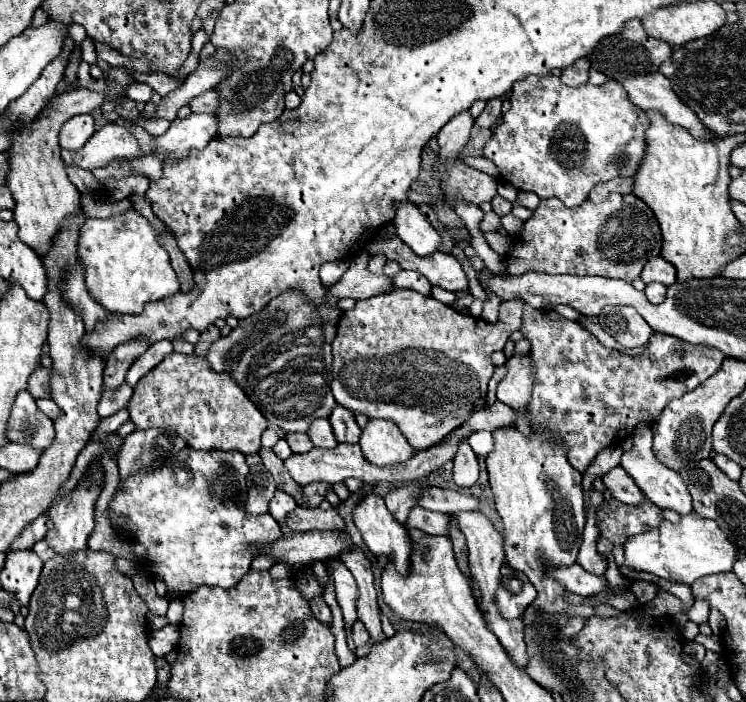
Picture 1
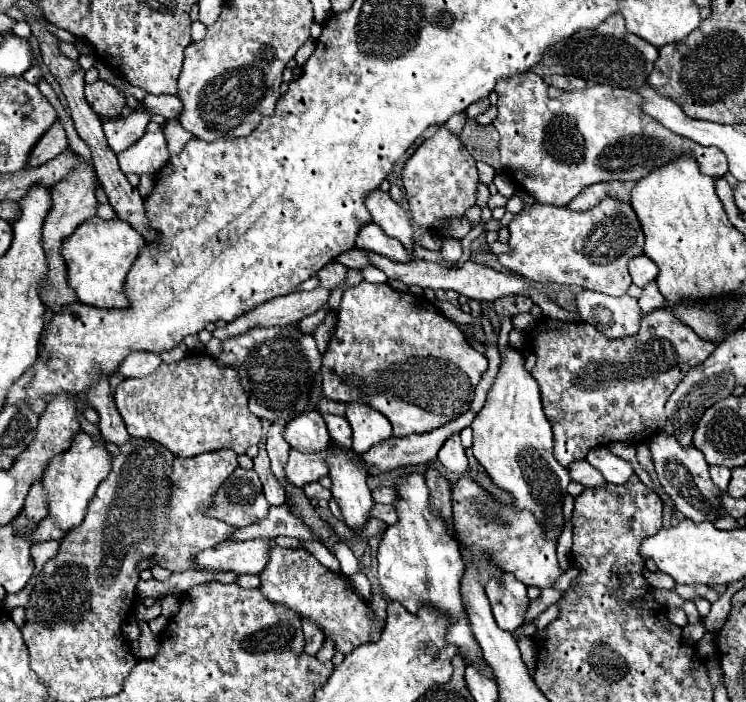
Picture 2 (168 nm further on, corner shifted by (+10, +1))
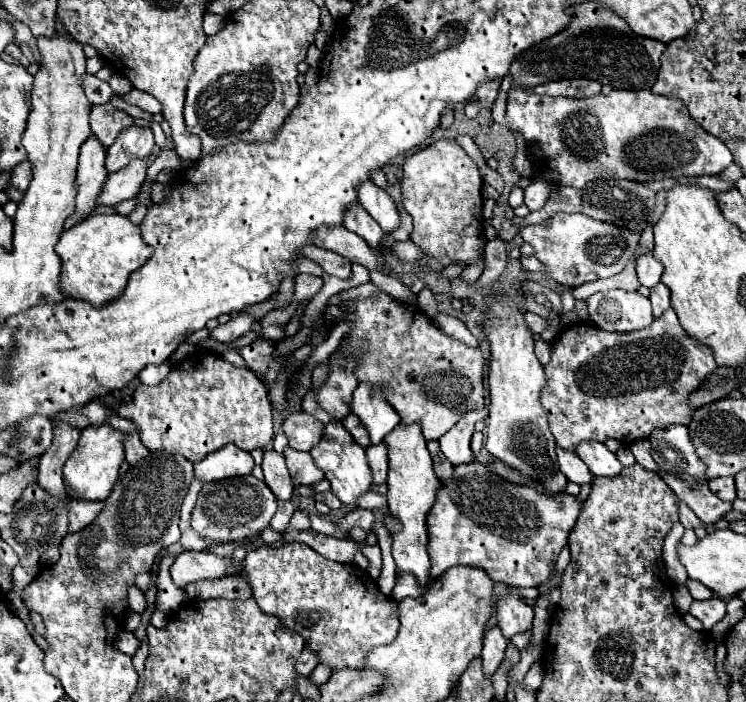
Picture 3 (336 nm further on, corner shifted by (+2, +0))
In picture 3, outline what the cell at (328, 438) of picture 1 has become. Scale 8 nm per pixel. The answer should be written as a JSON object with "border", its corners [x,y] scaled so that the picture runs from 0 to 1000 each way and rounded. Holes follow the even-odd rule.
{"border":[[[398,585],[382,594],[379,617],[387,625],[387,637],[398,642],[414,642],[420,634],[425,634],[425,628],[430,628],[433,603],[425,600],[420,591]]]}

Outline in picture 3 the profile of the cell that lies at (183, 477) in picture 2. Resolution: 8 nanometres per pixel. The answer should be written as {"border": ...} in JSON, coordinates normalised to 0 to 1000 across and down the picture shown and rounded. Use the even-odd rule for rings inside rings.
{"border":[[[312,631],[280,645],[272,657],[261,660],[261,679],[272,682],[272,688],[294,685],[318,677],[334,677],[339,671],[339,651],[336,645],[320,640]]]}

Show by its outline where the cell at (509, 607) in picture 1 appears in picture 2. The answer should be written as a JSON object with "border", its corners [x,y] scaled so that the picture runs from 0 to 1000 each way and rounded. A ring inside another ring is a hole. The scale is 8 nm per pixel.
{"border":[[[669,812],[653,826],[650,843],[669,895],[688,900],[701,889],[704,869],[709,863],[706,835],[701,829],[696,829],[688,818]]]}

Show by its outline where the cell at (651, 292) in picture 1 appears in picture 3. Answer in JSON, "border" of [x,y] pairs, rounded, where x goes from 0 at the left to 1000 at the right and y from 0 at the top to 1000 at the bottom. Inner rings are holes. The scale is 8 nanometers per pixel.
{"border":[[[881,403],[878,409],[873,409],[873,420],[870,420],[873,432],[875,432],[875,452],[886,452],[899,434],[897,434],[897,412],[889,403]]]}

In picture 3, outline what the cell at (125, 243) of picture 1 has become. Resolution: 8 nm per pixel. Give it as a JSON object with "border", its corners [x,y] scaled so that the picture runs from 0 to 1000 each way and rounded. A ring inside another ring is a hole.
{"border":[[[122,306],[82,332],[79,346],[74,349],[74,360],[84,375],[79,395],[82,417],[135,437],[138,432],[165,417],[173,392],[205,363],[205,355],[189,340],[186,323],[178,321],[170,309]]]}

